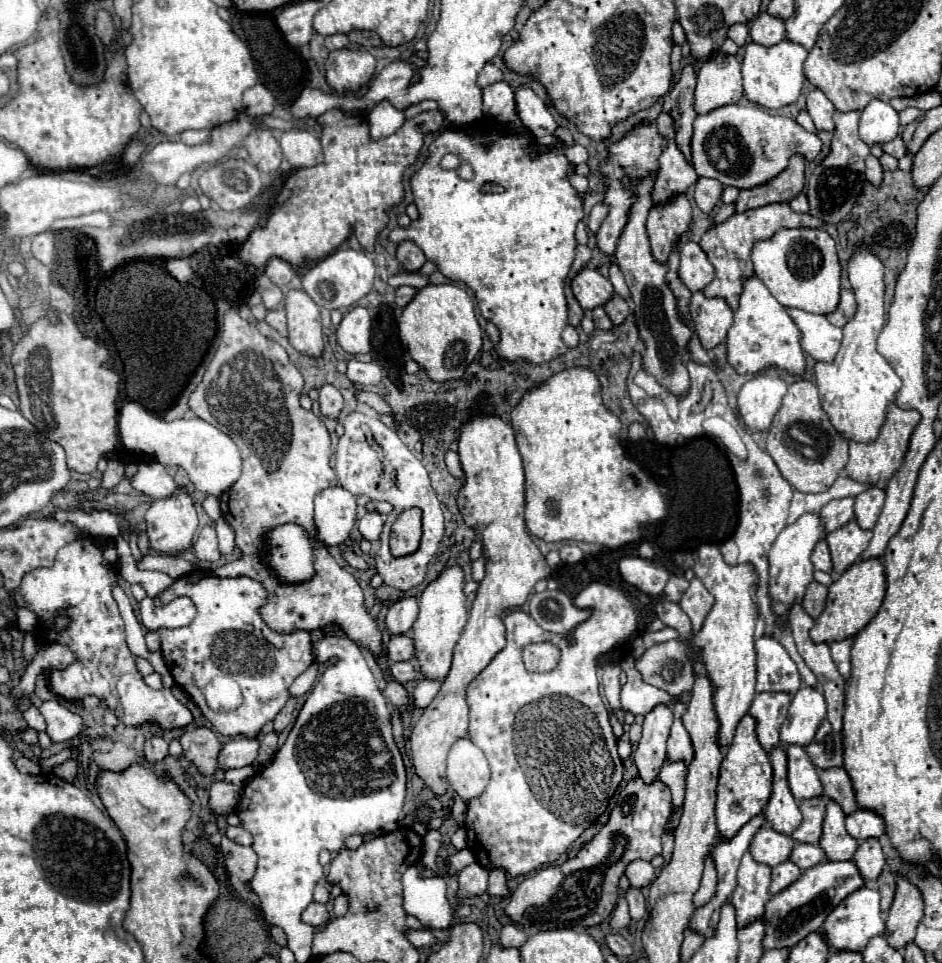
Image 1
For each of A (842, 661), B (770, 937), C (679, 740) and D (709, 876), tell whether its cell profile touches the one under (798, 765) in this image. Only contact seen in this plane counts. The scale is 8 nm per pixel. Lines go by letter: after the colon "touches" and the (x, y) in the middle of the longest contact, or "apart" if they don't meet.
A: apart
B: apart
C: apart
D: apart

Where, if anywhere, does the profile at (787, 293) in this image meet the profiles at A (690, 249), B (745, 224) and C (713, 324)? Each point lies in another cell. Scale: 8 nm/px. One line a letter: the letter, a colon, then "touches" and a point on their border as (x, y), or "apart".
A: apart
B: touches (771, 237)
C: apart

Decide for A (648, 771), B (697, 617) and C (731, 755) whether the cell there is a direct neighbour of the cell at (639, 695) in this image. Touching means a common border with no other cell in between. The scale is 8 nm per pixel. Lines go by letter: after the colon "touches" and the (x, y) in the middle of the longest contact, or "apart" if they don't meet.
A: touches (656, 705)
B: apart
C: apart

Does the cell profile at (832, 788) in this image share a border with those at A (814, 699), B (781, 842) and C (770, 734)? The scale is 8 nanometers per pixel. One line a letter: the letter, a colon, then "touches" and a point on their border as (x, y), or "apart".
A: apart
B: apart
C: apart

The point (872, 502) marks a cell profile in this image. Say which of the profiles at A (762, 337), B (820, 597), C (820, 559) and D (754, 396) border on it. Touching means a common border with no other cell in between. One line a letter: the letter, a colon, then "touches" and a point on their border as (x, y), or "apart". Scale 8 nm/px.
A: apart
B: apart
C: apart
D: apart

